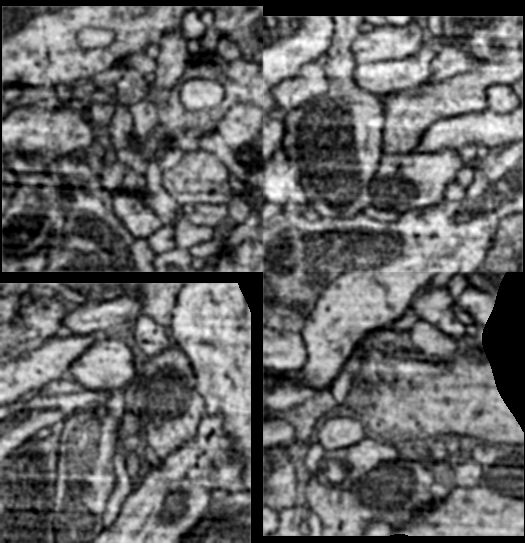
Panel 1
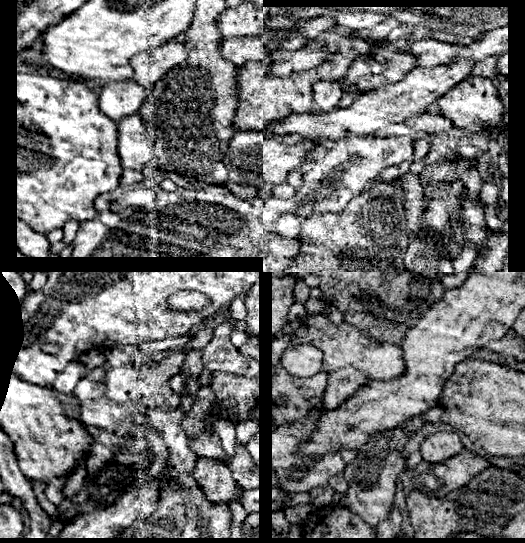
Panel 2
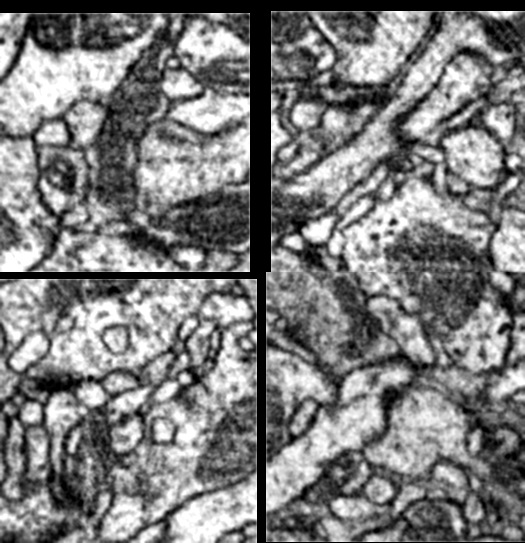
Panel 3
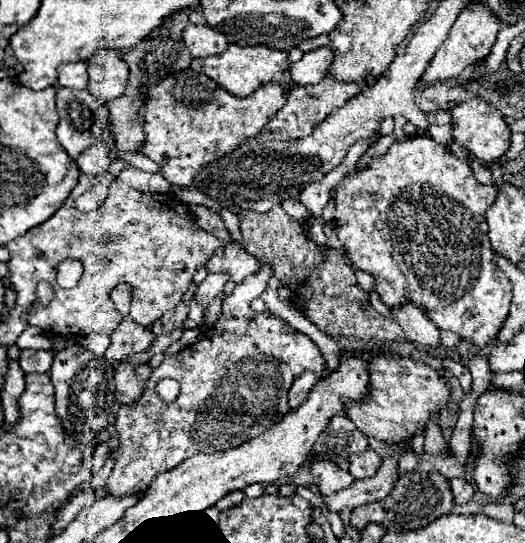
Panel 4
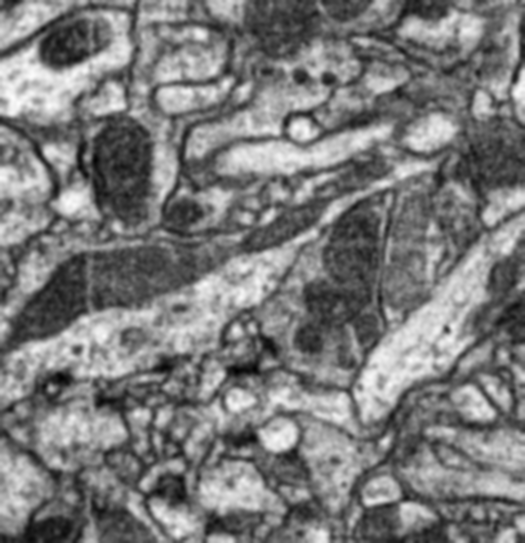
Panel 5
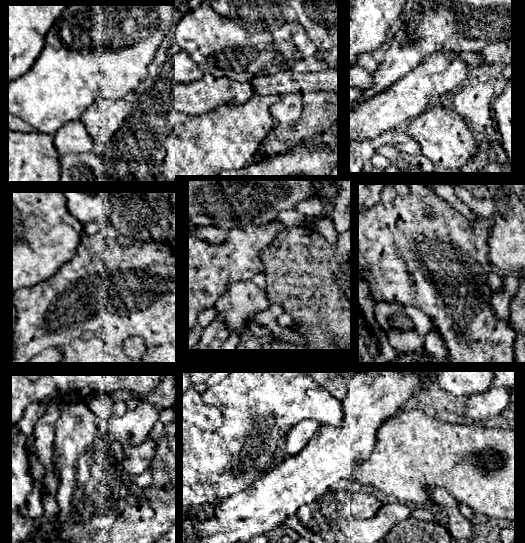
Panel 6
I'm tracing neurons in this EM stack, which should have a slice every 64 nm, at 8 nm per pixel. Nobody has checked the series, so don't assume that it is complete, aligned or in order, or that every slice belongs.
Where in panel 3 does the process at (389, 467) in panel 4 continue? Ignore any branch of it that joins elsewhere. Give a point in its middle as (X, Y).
(341, 534)

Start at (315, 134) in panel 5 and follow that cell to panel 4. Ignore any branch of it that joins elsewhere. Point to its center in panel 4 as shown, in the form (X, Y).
(310, 71)

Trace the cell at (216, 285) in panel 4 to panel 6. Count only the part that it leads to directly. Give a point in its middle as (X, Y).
(216, 333)

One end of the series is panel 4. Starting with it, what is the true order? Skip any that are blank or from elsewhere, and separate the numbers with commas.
4, 3, 6, 2, 1, 5

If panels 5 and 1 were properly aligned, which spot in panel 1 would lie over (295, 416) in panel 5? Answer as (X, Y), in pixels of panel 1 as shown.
(254, 106)

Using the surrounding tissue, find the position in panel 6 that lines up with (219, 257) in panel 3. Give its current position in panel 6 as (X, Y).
(245, 236)

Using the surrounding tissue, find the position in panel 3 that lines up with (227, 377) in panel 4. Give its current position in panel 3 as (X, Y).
(223, 417)

